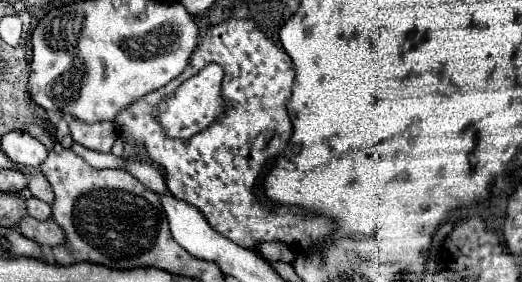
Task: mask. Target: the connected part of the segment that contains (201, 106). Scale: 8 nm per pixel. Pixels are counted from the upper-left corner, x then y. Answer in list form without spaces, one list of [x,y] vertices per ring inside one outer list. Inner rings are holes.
[[[211,63],[205,66],[199,74],[183,82],[173,96],[163,100],[159,104],[159,122],[167,130],[171,138],[189,138],[201,130],[205,130],[209,124],[213,124],[219,116],[225,114],[225,100],[221,94],[221,83],[224,70],[218,64]]]

